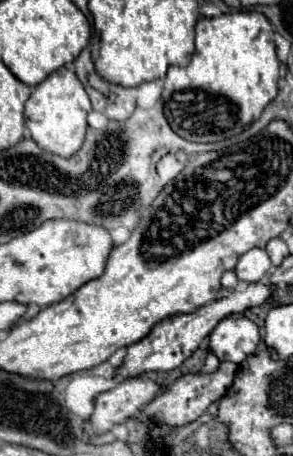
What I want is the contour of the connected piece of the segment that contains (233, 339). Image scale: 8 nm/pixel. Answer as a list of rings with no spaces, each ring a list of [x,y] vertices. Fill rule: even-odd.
[[[226,316],[208,336],[210,350],[218,360],[240,364],[248,354],[254,354],[260,342],[258,326],[244,316]]]

